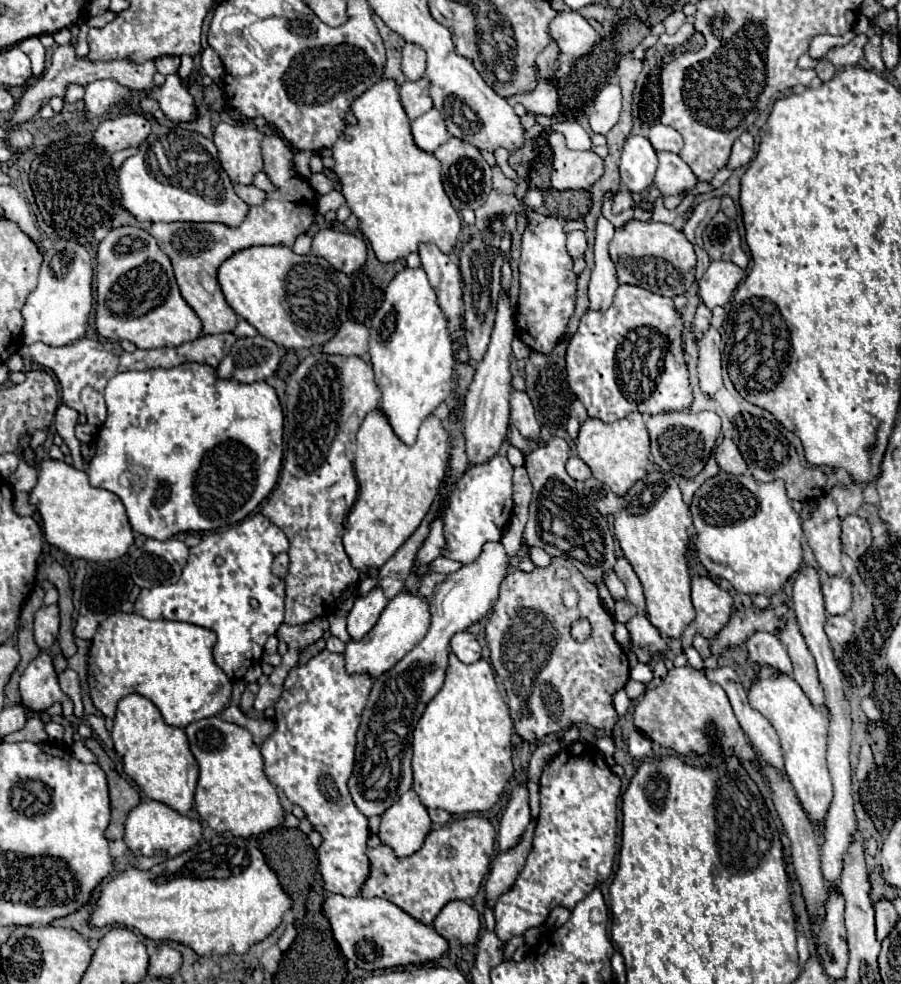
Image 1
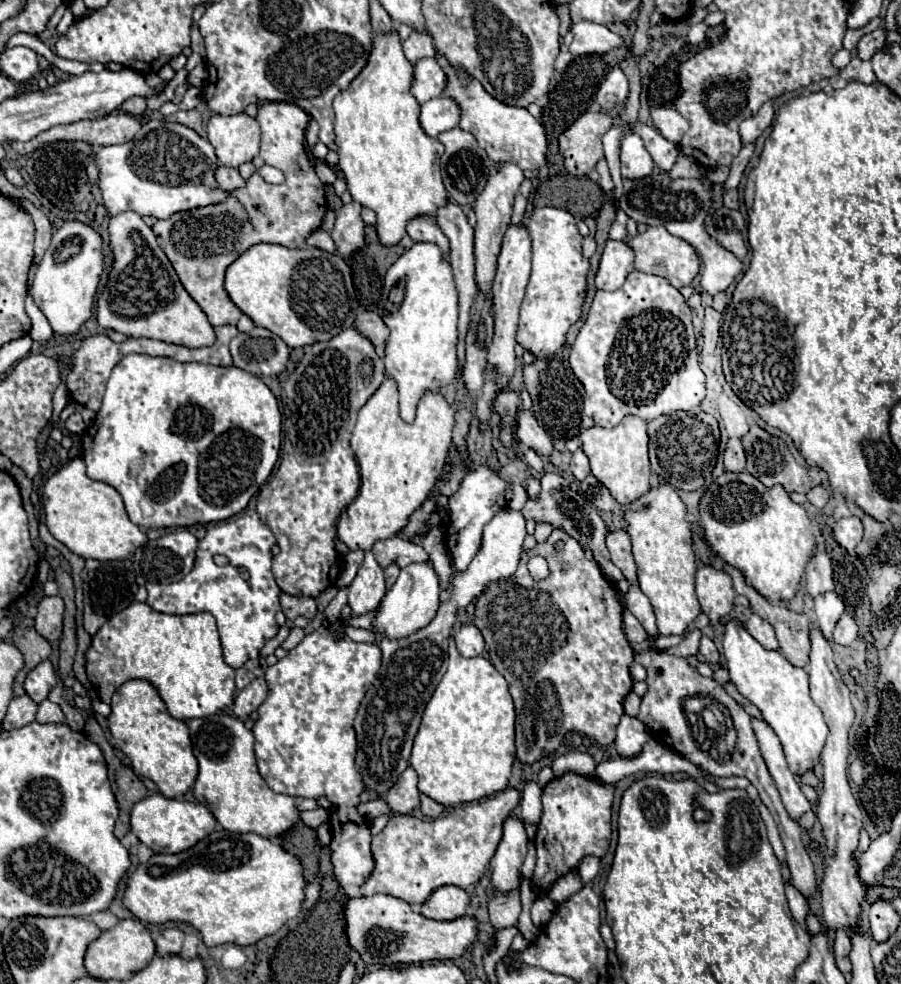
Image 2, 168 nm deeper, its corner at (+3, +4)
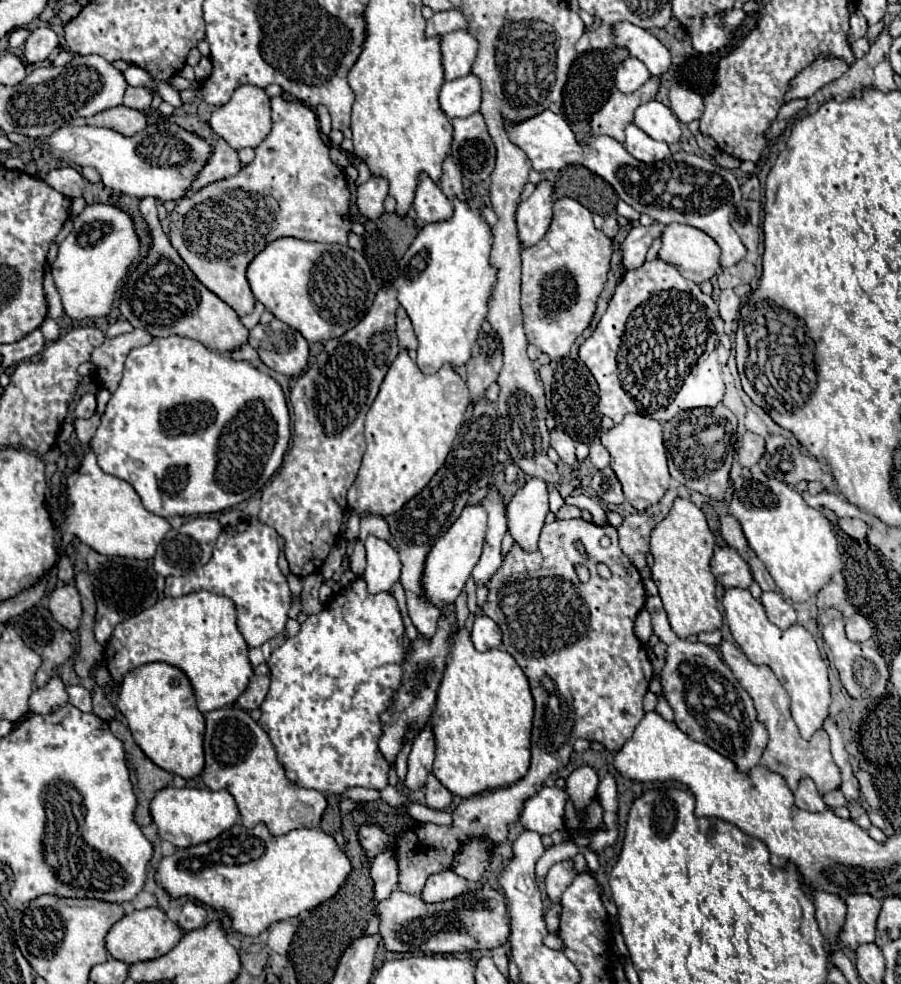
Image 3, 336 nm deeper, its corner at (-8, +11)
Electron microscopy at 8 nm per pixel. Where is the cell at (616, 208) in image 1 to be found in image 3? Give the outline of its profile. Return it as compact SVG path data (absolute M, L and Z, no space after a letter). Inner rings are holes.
M650 100L636 109L634 125L638 125L652 139L662 141L666 145L674 145L680 141L680 125L676 115L660 101Z

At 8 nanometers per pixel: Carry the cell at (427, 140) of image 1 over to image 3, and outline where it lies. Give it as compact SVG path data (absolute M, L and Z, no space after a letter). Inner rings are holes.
M474 75L446 81L440 89L440 109L448 119L468 117L480 109L480 83Z

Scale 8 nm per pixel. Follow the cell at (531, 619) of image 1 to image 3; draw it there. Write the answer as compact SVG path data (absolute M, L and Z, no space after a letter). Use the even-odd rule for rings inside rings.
M584 519L570 521L554 521L546 523L540 533L536 553L528 555L520 551L520 547L512 547L506 555L502 567L492 575L488 583L488 599L482 607L484 615L488 615L502 629L502 643L506 651L514 657L514 661L522 667L524 675L530 681L532 697L534 697L534 723L532 723L532 761L526 777L512 783L510 787L496 789L492 793L476 795L464 799L452 811L452 825L434 825L434 823L416 823L414 829L404 829L396 843L396 867L398 867L398 889L404 893L420 895L424 883L430 875L442 873L454 867L454 857L460 847L470 839L488 839L492 847L502 845L508 839L508 829L518 821L524 801L536 795L536 791L544 785L548 775L562 769L574 751L574 741L578 737L586 737L588 741L604 743L606 749L618 751L632 735L636 723L644 717L642 697L648 691L648 683L652 679L652 665L646 655L644 645L634 635L634 619L638 611L644 607L646 591L642 585L642 577L638 569L630 563L630 559L618 547L618 531L612 525L598 527ZM608 537L610 545L602 547L600 539ZM580 539L584 543L584 553L578 553L572 541ZM582 563L590 571L590 581L580 583L574 573L574 565ZM596 565L608 565L612 577L602 579L596 571ZM412 839L412 841L408 841ZM408 843L408 851L400 851L400 845Z

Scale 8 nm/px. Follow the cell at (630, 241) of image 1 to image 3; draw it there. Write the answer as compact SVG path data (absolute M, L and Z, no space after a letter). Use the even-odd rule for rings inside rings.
M670 223L664 227L658 257L696 283L712 279L720 271L720 249L714 239L700 229L682 223Z

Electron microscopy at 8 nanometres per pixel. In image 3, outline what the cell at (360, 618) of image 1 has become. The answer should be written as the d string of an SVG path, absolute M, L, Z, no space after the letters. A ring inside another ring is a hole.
M368 535L366 559L368 559L368 565L366 565L364 581L366 581L368 591L372 595L382 593L382 591L390 591L392 585L400 579L402 563L400 563L398 553L382 539Z

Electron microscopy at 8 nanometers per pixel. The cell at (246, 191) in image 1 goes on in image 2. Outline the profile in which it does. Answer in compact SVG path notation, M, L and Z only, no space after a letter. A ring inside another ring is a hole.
M219 166L219 168L215 170L215 178L217 178L217 186L221 186L221 190L225 190L225 192L233 192L233 190L245 186L245 180L243 180L241 174L237 172L237 168Z

